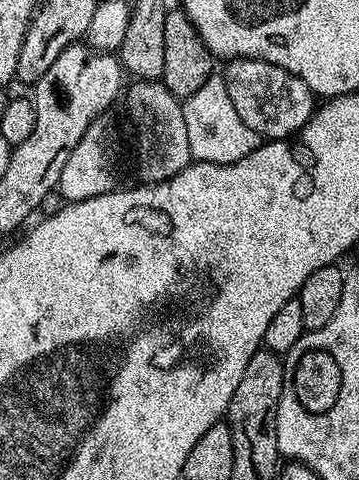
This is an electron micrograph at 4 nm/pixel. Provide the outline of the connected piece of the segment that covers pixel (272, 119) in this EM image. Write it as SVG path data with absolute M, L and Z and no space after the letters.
M235 57L223 70L227 95L239 119L255 131L258 138L271 141L284 141L300 134L301 129L312 119L315 112L315 94L309 90L307 83L275 63L267 63L250 57Z

